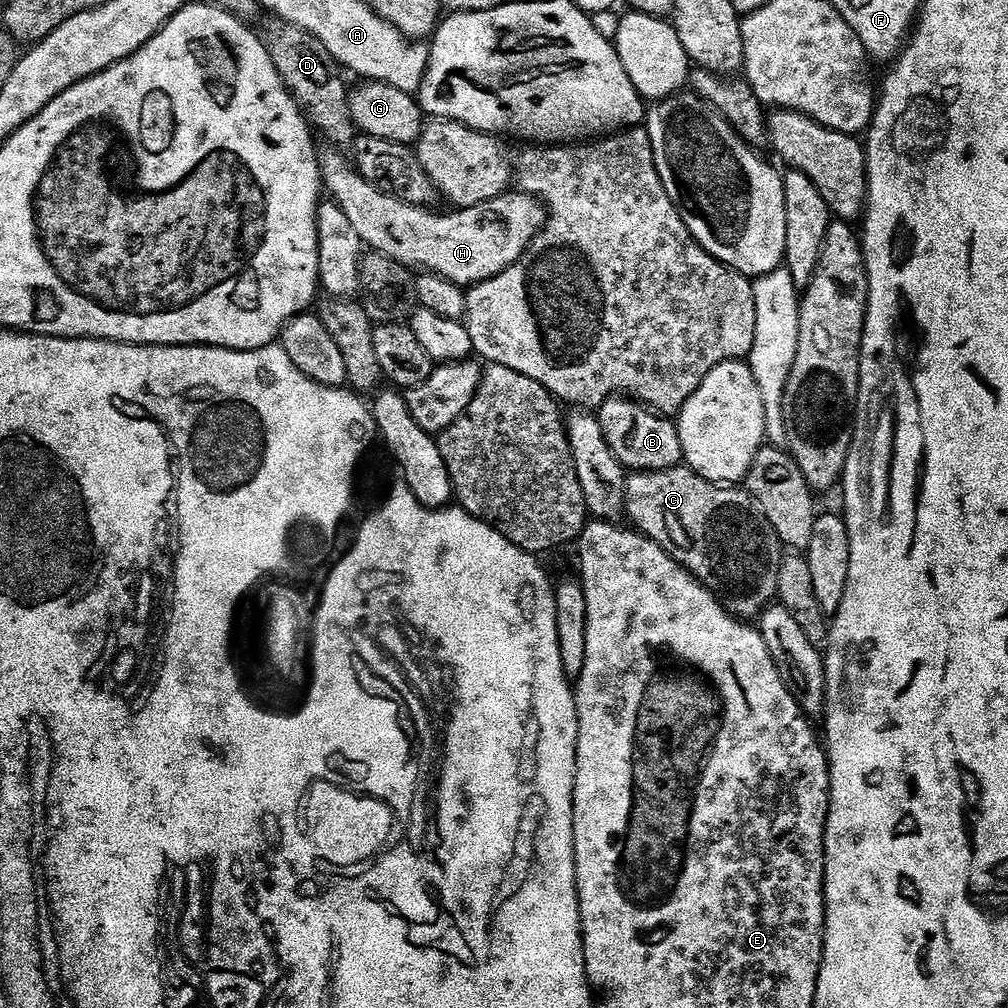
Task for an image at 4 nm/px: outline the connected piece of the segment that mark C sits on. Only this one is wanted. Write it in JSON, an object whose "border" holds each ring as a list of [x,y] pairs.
{"border":[[[675,466],[672,468],[649,468],[647,470],[636,470],[628,476],[628,485],[626,486],[626,514],[629,515],[639,531],[650,534],[652,539],[667,546],[674,553],[677,560],[687,568],[693,576],[701,583],[712,589],[717,596],[721,597],[723,603],[735,615],[741,618],[756,618],[760,613],[777,599],[776,591],[778,590],[778,570],[782,566],[786,555],[785,545],[781,544],[780,536],[776,533],[776,528],[770,526],[770,518],[766,518],[766,510],[762,510],[762,506],[756,500],[755,496],[748,493],[747,487],[737,486],[735,484],[718,484],[714,480],[707,480],[697,474],[693,468],[687,466]]]}

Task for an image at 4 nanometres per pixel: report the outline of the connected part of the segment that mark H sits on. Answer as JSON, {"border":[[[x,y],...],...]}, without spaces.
{"border":[[[328,151],[332,152],[319,153],[320,178],[323,187],[327,195],[335,200],[338,206],[342,206],[342,211],[346,213],[346,218],[350,218],[354,230],[358,230],[360,241],[371,251],[386,254],[397,260],[399,264],[409,266],[418,264],[419,269],[437,272],[455,284],[471,286],[496,276],[520,260],[520,257],[532,247],[532,240],[537,232],[544,227],[545,205],[537,197],[529,196],[526,192],[509,190],[473,208],[448,210],[448,213],[443,216],[440,212],[431,212],[433,210],[431,207],[411,204],[400,196],[393,196],[391,191],[367,180],[357,172],[355,163],[343,151]]]}

